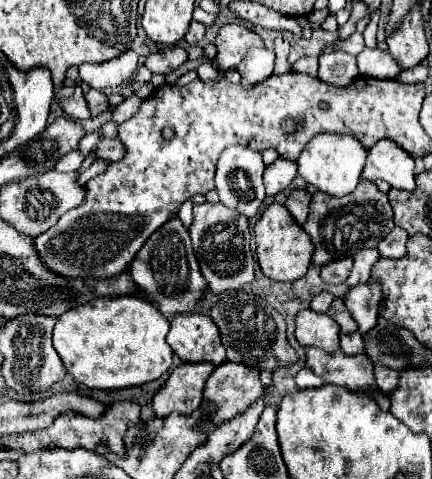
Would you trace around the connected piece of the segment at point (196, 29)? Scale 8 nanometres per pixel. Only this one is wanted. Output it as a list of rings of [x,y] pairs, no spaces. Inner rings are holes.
[[[192,20],[192,24],[190,24],[190,30],[188,30],[188,34],[184,36],[184,40],[186,40],[188,44],[200,44],[200,40],[202,40],[204,32],[206,32],[204,24],[202,24],[202,22],[196,22],[196,20]]]

